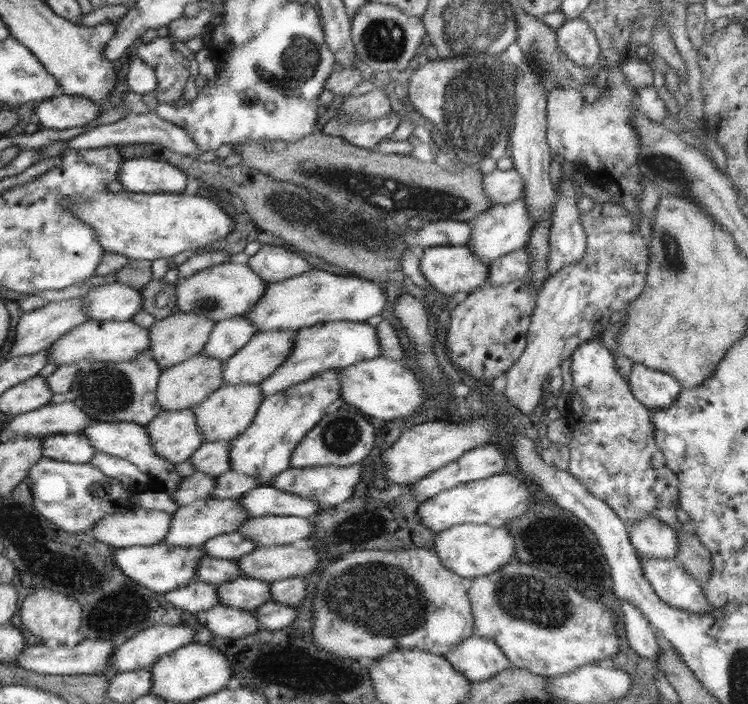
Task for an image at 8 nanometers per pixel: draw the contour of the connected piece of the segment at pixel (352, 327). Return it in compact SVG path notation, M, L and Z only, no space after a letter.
M335 321L303 327L296 331L292 354L276 372L259 384L264 398L314 378L326 369L342 369L362 360L380 357L380 341L376 330L374 325L367 322Z

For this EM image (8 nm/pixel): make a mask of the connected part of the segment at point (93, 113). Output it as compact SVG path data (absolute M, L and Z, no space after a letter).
M60 95L34 107L41 127L64 130L89 125L102 112L102 103L80 95Z

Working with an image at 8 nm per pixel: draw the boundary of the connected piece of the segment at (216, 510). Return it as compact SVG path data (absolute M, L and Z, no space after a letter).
M204 497L192 504L179 506L172 516L170 533L165 540L168 545L178 547L192 547L204 544L206 540L221 536L222 534L237 532L244 520L248 520L248 511L240 505L238 499L216 499L214 497Z

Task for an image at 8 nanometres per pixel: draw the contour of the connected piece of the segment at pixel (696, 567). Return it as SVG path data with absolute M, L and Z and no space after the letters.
M693 533L677 534L677 536L680 541L680 550L678 550L676 561L701 585L708 582L712 572L710 551Z

